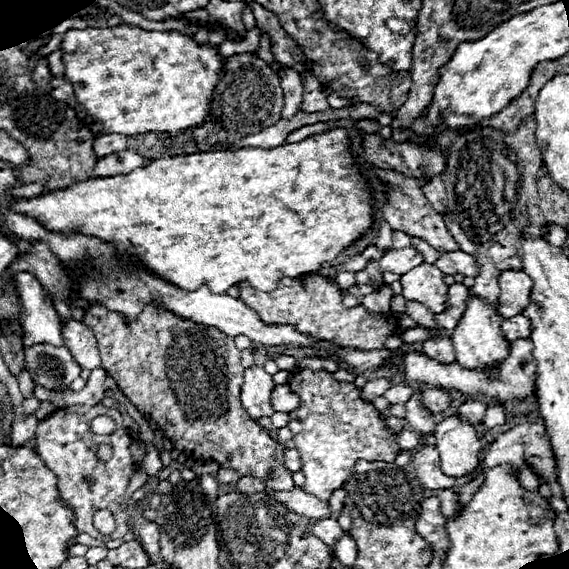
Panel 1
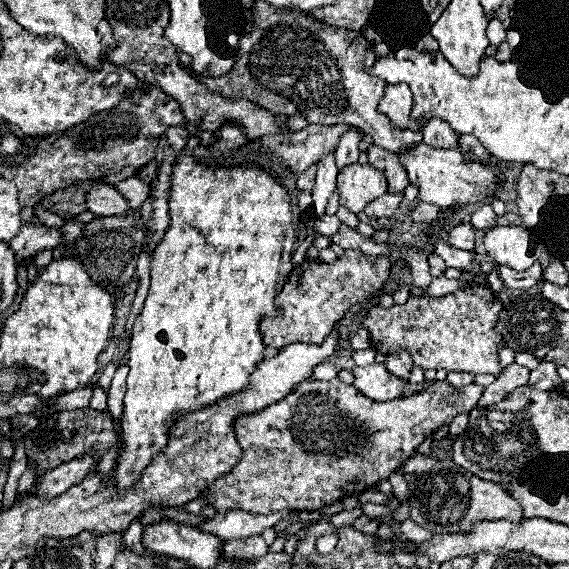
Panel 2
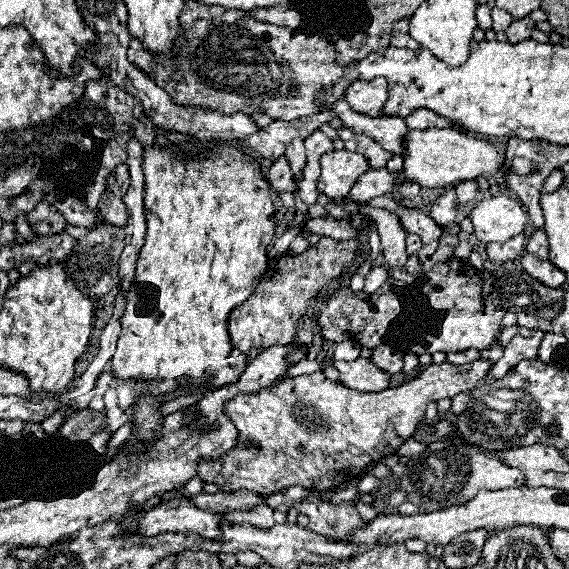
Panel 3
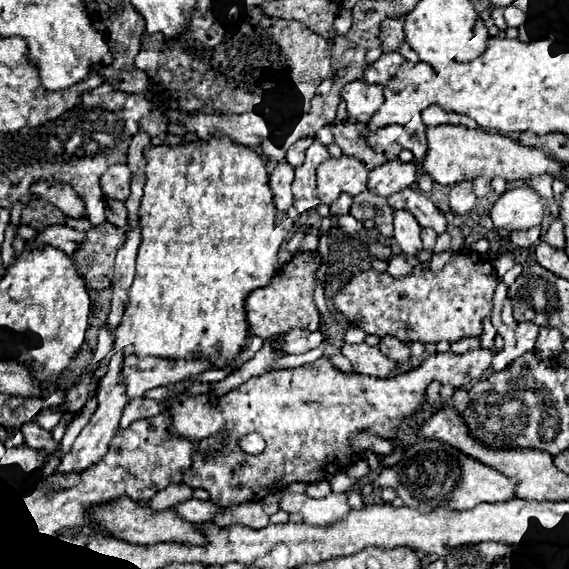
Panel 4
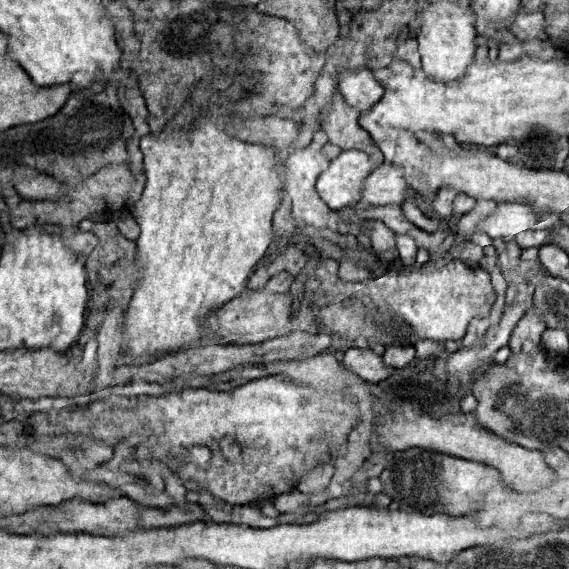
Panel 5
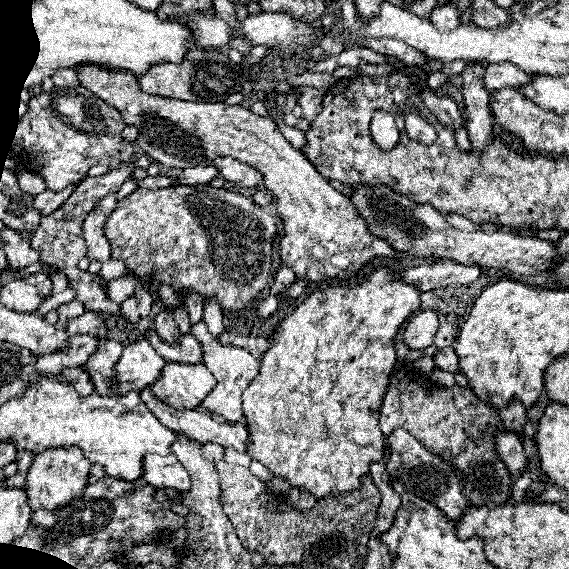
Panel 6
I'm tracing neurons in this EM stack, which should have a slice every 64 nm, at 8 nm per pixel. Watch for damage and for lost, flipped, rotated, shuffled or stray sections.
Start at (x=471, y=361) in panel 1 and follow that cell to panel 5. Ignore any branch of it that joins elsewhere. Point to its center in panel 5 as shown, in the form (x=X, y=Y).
(x=483, y=176)

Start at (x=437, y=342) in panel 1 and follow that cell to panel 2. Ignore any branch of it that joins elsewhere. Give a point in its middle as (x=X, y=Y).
(x=424, y=212)

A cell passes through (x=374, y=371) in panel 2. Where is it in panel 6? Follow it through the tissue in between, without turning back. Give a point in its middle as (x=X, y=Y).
(x=243, y=175)

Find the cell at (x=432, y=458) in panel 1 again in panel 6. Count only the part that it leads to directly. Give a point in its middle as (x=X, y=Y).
(x=42, y=279)

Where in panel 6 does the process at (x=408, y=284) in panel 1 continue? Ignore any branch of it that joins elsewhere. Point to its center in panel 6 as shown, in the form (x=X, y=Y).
(x=181, y=385)

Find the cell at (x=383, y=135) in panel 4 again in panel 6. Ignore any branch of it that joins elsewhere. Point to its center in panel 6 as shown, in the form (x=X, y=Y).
(x=100, y=367)

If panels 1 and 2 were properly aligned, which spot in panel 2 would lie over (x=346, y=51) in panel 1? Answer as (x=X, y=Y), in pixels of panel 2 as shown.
(x=103, y=136)

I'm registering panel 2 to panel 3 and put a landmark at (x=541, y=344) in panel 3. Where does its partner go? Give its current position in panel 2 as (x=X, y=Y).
(x=536, y=368)

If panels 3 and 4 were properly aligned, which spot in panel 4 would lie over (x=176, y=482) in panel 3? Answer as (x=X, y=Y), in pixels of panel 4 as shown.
(x=171, y=488)

